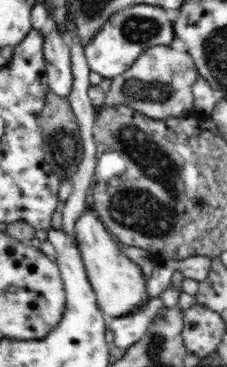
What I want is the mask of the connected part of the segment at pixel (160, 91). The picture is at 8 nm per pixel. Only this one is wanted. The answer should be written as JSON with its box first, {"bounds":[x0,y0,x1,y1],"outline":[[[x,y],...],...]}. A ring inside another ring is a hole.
{"bounds":[94,45,198,120],"outline":[[[169,45],[149,47],[127,70],[111,79],[104,104],[94,106],[94,117],[97,117],[101,109],[117,105],[127,105],[152,120],[190,116],[195,112],[192,88],[198,76],[189,53],[179,52]]]}

